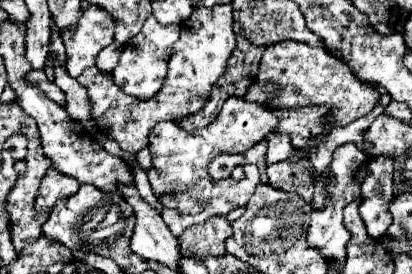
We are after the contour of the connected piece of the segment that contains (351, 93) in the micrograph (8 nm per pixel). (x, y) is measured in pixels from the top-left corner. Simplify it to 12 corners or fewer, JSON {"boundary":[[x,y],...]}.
{"boundary":[[267,46],[259,84],[279,84],[269,108],[329,106],[347,126],[379,102],[323,48]]}

